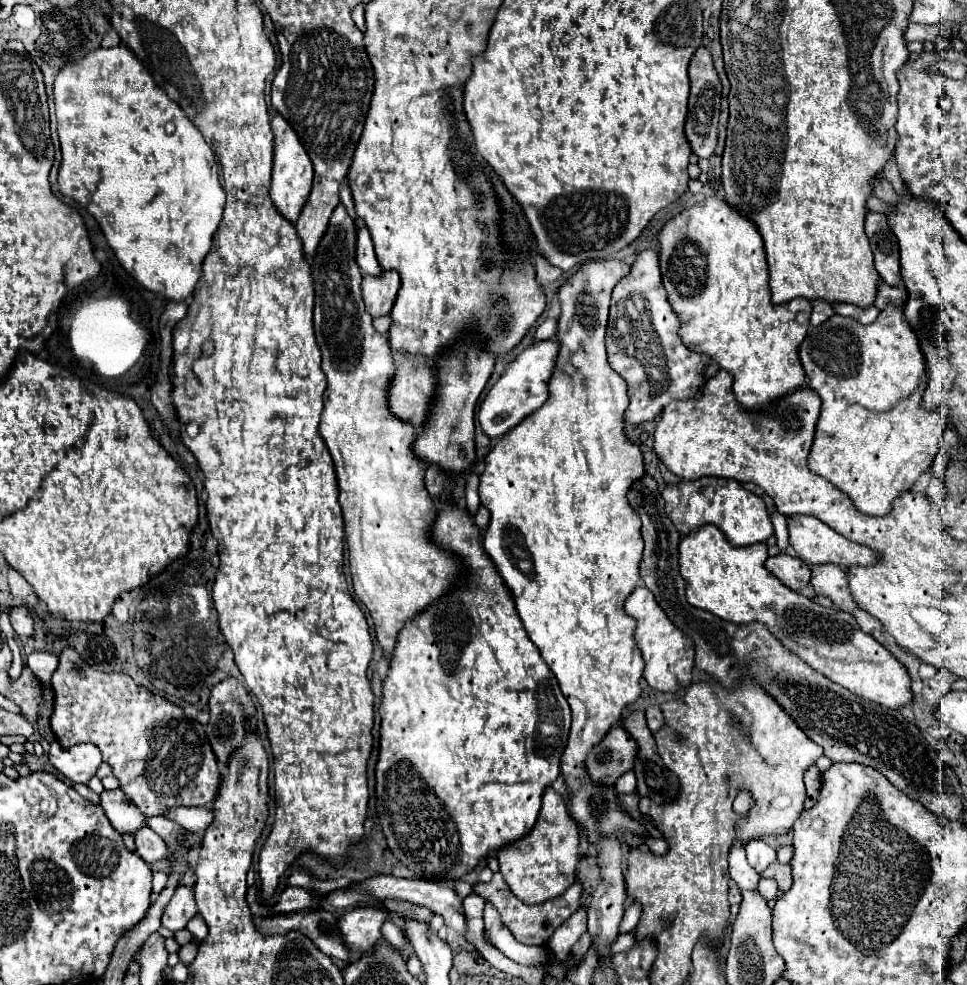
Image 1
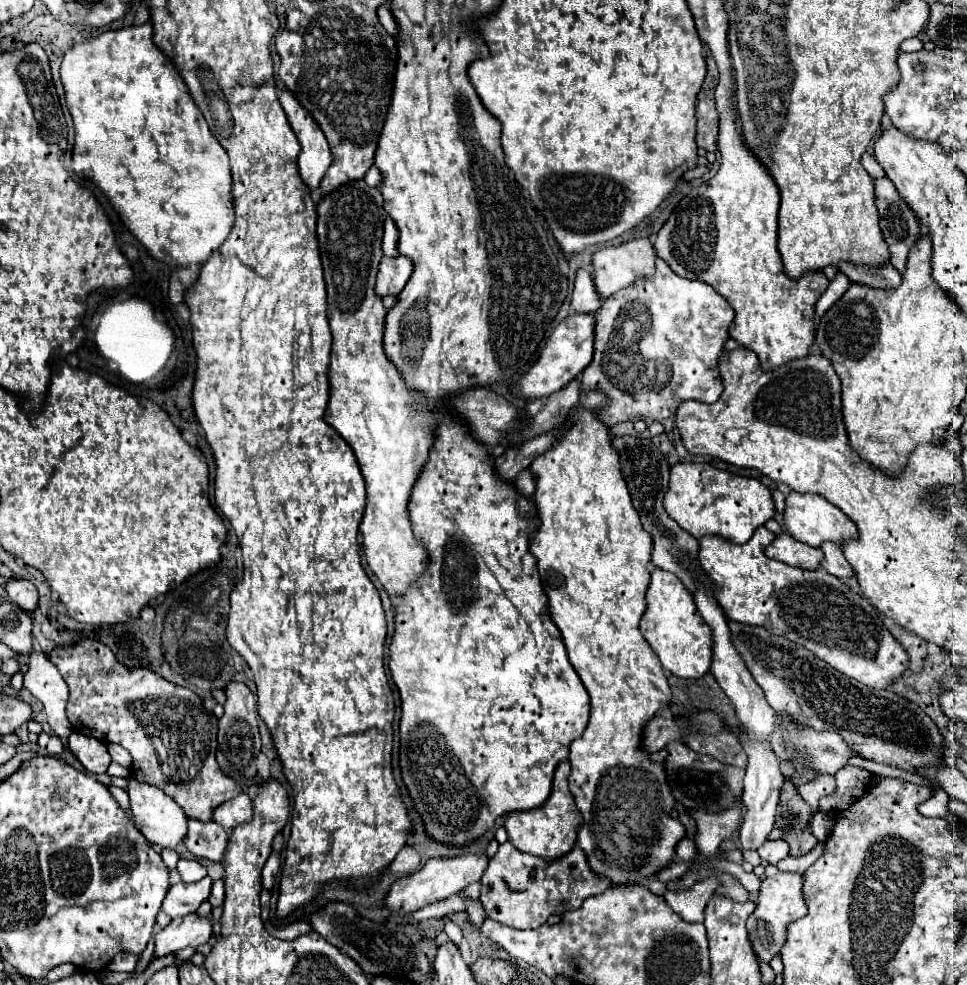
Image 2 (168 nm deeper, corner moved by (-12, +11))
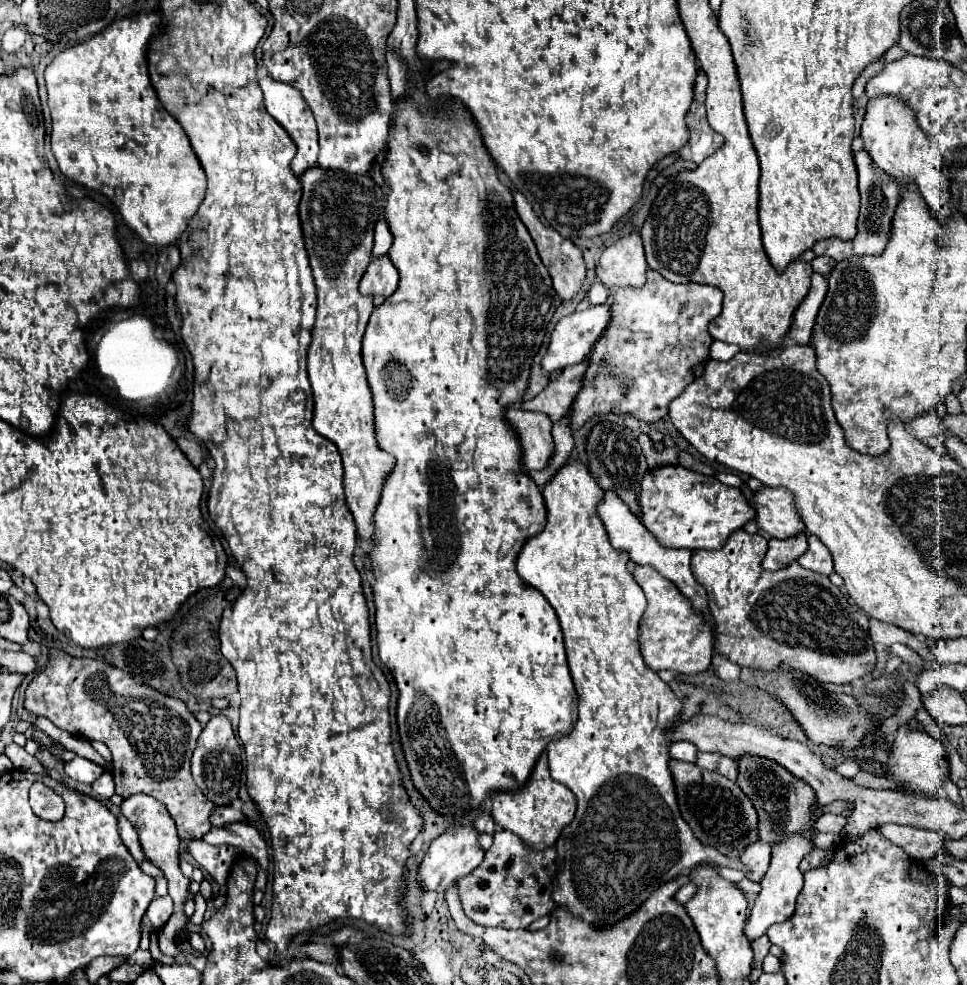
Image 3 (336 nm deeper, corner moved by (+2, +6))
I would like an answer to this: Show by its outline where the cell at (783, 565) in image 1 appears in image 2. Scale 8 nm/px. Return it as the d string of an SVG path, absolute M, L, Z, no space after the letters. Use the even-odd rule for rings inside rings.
M782 532L766 548L766 556L772 558L772 560L780 560L788 566L802 568L802 570L816 570L820 566L820 560L824 558L820 548L812 548L808 544L802 544L786 532Z

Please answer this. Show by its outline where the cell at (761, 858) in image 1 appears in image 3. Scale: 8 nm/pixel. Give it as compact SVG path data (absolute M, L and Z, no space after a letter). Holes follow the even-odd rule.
M758 841L740 853L740 863L748 867L744 871L746 879L760 881L764 877L764 873L768 871L768 865L770 865L770 851L772 851L770 845Z

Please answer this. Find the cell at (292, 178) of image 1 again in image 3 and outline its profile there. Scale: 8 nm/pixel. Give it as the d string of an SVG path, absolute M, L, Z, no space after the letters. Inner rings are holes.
M264 75L260 79L260 87L264 91L264 107L266 107L266 111L288 131L288 135L292 137L292 141L298 147L298 153L292 159L290 167L292 167L294 175L300 177L308 167L312 167L318 161L320 147L318 147L318 131L316 131L314 115L312 115L312 111L310 111L310 107L306 103L306 99L302 97L302 93L296 87L280 83L280 81L274 81L270 75Z

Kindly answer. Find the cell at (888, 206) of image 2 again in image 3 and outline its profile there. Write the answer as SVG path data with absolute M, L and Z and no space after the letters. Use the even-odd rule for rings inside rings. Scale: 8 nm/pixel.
M864 149L854 153L854 157L856 157L856 167L858 167L858 189L860 189L860 199L862 199L860 201L860 215L858 215L858 233L850 241L830 237L830 239L818 241L812 247L812 251L816 255L830 255L834 261L842 261L852 255L878 255L878 253L882 253L888 243L888 237L890 237L892 215L896 209L896 203L900 199L900 185L894 181L892 175L888 175L886 171L876 167Z

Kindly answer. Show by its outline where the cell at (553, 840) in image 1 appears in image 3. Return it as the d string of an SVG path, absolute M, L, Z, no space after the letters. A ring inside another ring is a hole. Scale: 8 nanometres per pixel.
M546 751L538 757L532 775L526 781L526 787L522 787L518 791L496 791L496 793L492 793L490 801L492 801L490 811L492 811L494 821L502 829L514 831L526 845L530 845L538 851L552 847L556 843L558 835L562 833L562 829L574 819L574 813L576 813L576 799L574 799L572 791L566 789L566 785L562 785L550 777Z

